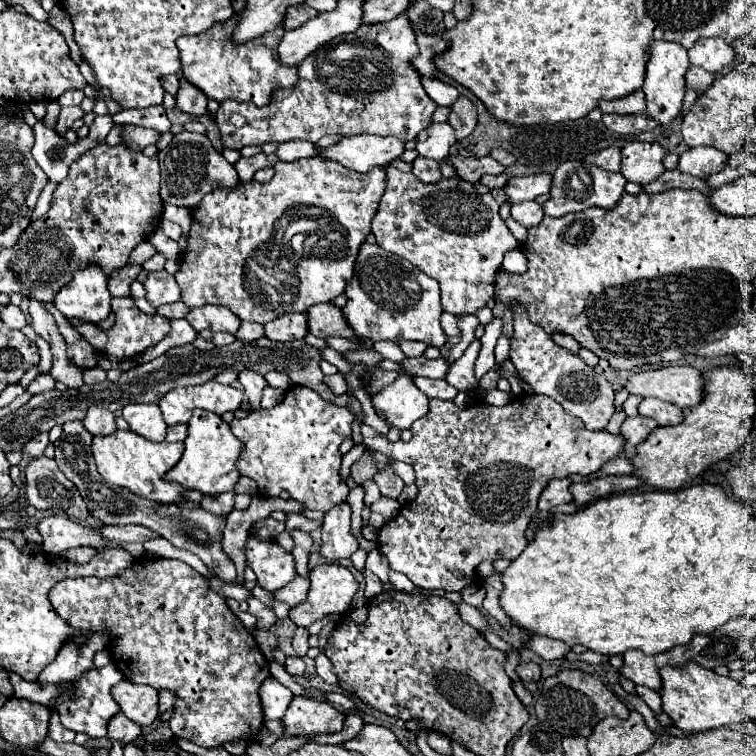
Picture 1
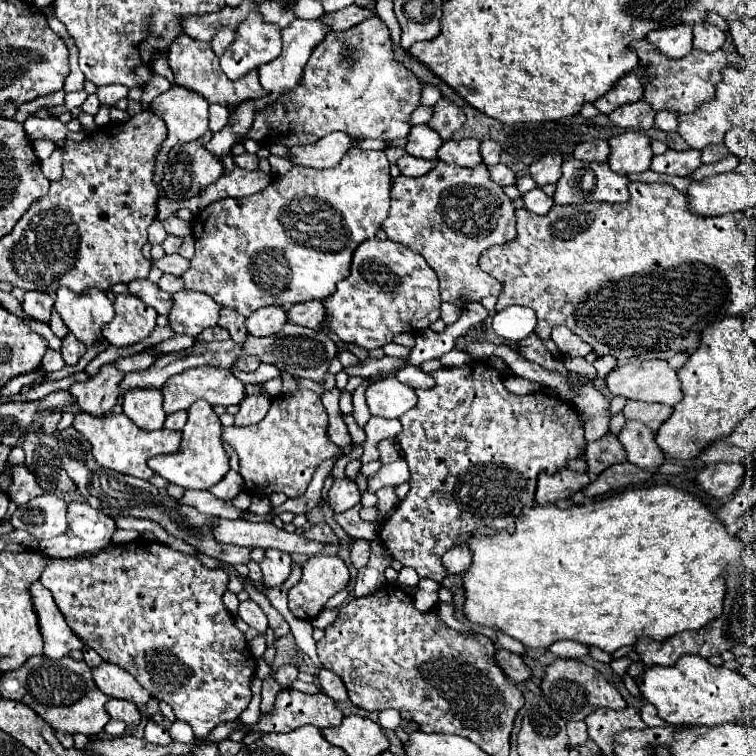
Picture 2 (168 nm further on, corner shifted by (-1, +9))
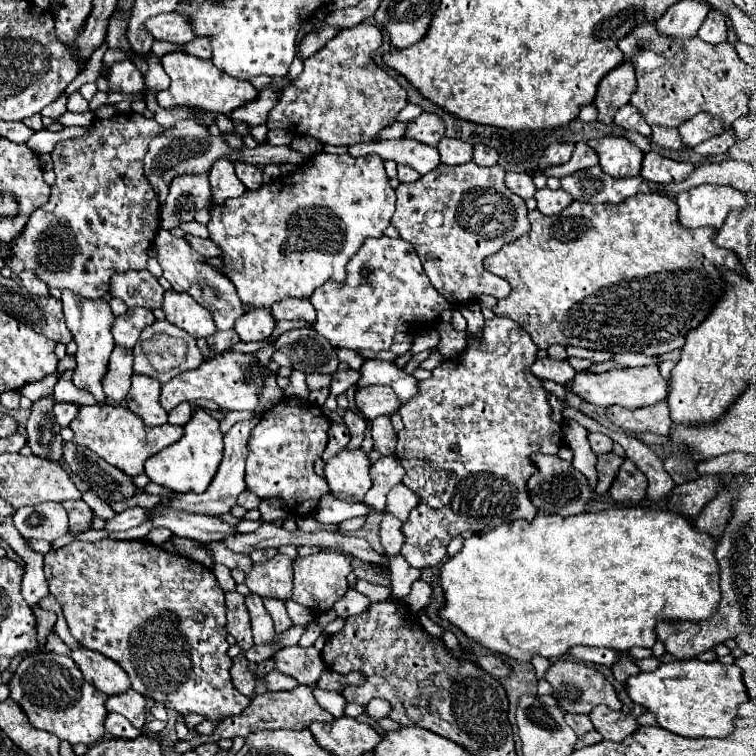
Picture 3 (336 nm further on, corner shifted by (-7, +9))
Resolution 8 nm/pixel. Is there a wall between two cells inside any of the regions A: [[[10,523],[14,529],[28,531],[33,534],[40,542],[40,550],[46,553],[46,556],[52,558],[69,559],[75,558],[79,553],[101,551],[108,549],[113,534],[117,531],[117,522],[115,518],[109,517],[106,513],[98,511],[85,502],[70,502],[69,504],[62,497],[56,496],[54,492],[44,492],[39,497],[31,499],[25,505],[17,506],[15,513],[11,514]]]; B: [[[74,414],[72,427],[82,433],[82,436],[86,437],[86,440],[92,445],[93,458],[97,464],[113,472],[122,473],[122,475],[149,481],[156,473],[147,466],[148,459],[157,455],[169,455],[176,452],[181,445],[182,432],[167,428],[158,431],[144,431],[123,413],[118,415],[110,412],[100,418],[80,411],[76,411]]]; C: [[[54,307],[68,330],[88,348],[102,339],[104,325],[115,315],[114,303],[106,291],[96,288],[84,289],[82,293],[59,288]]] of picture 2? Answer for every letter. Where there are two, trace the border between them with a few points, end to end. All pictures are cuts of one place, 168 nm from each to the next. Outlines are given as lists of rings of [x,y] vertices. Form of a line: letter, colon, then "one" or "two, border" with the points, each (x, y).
A: two, border (68, 504), (66, 510), (67, 527), (65, 530), (58, 536), (39, 541)
B: one
C: one

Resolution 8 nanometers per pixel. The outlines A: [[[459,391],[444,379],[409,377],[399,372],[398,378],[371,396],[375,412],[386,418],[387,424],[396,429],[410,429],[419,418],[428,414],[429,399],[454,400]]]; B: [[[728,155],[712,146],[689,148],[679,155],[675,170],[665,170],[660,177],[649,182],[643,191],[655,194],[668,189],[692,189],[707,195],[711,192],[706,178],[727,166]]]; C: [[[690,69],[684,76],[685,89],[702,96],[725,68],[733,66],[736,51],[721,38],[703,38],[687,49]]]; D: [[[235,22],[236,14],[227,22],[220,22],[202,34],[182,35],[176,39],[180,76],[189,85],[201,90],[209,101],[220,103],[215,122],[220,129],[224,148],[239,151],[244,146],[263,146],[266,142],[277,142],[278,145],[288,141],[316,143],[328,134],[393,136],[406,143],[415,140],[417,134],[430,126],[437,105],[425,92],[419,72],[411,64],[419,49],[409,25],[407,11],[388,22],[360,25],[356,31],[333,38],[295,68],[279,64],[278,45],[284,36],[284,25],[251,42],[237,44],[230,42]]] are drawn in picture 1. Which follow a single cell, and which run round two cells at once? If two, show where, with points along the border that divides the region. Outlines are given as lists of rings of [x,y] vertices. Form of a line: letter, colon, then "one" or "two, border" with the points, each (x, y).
A: two, border (412, 377), (411, 381), (415, 387), (429, 398)
B: two, border (675, 169), (690, 175), (705, 179)
C: two, border (690, 65), (696, 65), (711, 71), (717, 76)
D: two, border (297, 67), (297, 80), (290, 87), (280, 88), (263, 106), (230, 98), (220, 103)

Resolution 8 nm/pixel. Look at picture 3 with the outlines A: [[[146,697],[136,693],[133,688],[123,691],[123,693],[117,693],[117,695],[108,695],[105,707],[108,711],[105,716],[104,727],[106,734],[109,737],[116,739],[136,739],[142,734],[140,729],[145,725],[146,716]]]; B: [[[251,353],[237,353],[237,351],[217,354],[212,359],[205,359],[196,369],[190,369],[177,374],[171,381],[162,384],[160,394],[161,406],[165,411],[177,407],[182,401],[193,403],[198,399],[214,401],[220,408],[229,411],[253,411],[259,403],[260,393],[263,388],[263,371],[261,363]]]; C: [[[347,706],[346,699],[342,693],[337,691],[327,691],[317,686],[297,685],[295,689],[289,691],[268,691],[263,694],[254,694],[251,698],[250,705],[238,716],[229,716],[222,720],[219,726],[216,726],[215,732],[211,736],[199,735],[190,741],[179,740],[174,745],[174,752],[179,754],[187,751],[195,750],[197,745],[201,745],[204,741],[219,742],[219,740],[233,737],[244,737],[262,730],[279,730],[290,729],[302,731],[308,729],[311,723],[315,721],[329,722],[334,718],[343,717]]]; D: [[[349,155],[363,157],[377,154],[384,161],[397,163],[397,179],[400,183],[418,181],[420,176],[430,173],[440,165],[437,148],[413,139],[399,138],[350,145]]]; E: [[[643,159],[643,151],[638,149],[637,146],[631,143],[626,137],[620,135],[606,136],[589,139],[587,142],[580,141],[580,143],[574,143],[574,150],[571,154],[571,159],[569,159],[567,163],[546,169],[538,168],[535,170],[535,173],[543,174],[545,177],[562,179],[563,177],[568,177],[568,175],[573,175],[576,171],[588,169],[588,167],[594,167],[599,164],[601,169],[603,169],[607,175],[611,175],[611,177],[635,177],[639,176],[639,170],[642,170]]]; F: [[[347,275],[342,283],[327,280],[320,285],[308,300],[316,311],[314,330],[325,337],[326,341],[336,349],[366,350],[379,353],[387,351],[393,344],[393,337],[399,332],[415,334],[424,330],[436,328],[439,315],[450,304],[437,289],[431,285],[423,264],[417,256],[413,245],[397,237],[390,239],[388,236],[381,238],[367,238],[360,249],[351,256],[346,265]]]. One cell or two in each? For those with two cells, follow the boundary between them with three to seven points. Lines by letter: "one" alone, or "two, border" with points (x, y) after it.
A: two, border (108, 712), (122, 714), (139, 730)
B: one
C: two, border (313, 687), (312, 693), (316, 702), (334, 717)
D: two, border (397, 164), (411, 166), (420, 175)
E: two, border (585, 142), (594, 150), (598, 163)
F: one

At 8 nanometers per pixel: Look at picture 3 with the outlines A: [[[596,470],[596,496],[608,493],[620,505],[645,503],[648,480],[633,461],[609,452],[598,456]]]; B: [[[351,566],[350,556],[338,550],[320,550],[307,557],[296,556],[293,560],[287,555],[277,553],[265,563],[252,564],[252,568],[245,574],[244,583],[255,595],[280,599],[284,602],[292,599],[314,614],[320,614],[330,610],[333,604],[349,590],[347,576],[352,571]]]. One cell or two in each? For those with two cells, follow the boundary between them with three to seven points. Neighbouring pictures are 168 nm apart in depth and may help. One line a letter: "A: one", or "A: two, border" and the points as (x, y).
A: two, border (624, 458), (618, 466), (615, 478), (608, 492)
B: two, border (293, 560), (292, 579), (291, 598)

